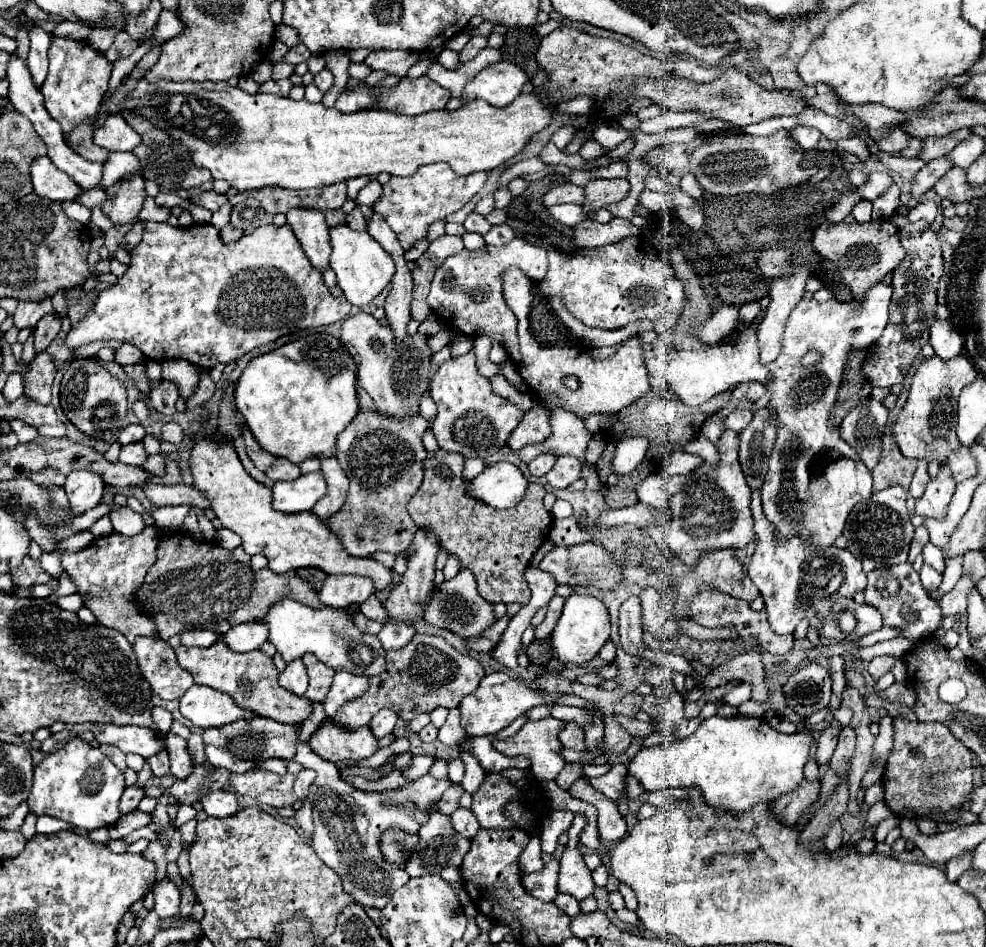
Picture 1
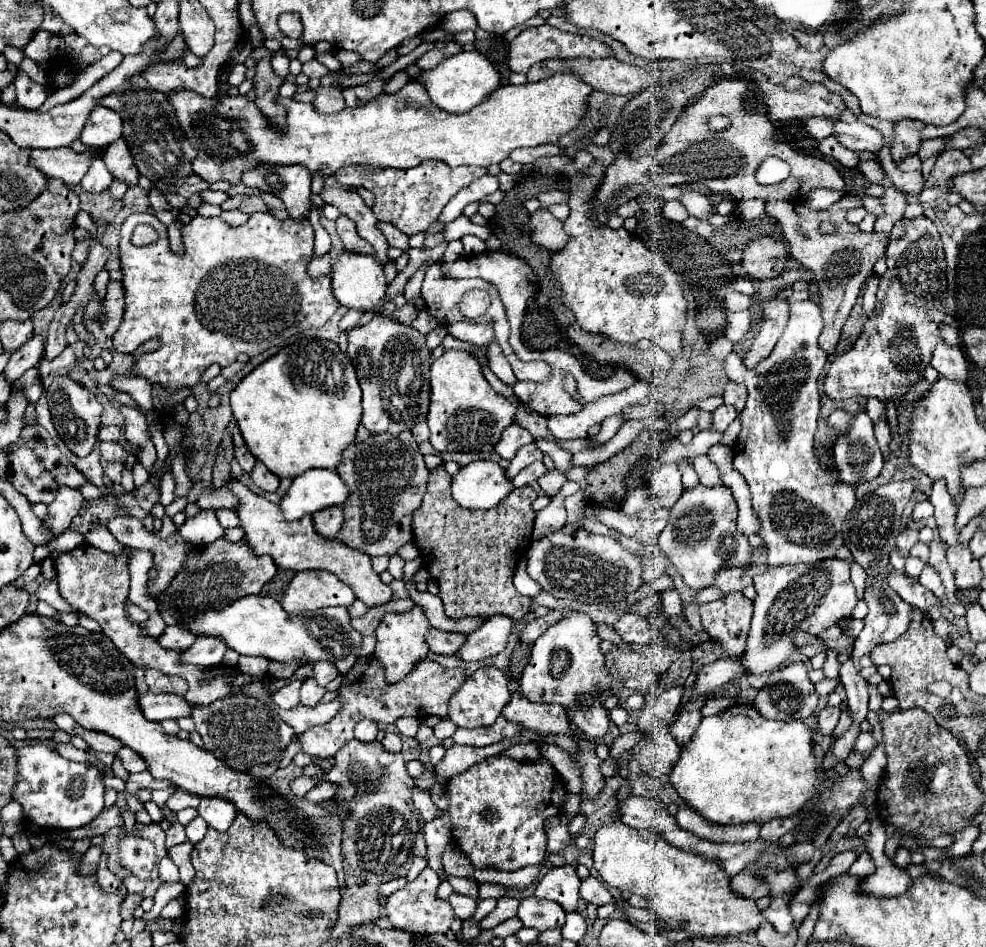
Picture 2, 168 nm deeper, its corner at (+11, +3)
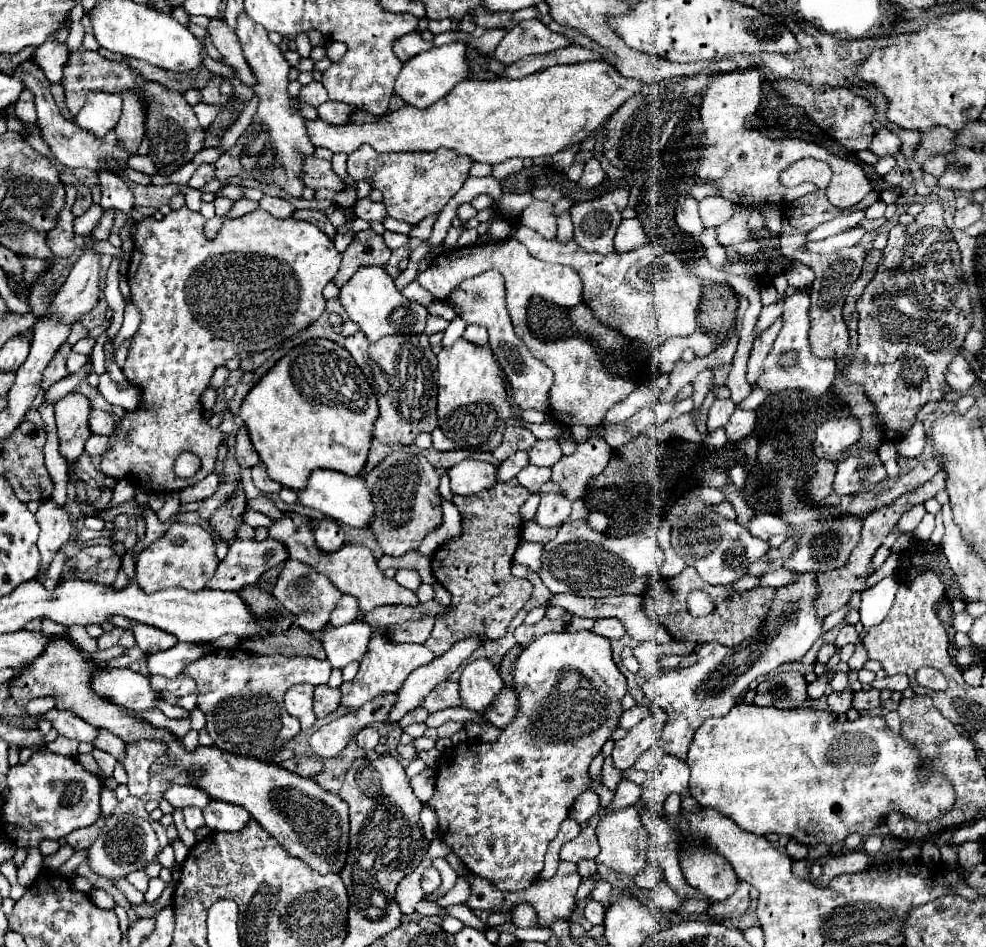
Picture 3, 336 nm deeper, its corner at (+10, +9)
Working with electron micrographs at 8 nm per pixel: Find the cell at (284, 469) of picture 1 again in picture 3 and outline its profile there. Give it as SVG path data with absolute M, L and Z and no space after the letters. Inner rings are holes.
M258 463L256 467L252 467L252 481L254 481L254 485L256 485L262 493L278 493L278 491L282 489L282 485L274 483L274 481L268 477L264 463Z

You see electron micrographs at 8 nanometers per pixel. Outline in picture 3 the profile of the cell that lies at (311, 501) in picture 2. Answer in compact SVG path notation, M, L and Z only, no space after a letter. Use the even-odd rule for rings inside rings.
M314 471L310 475L308 487L304 491L298 491L300 503L308 509L314 509L338 523L350 525L354 529L368 529L370 521L374 517L374 503L372 503L372 493L366 487L362 477L346 477L344 473L338 471Z

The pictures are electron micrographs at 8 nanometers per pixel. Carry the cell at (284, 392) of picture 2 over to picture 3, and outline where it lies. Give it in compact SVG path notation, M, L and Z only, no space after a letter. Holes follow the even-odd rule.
M310 339L294 347L260 379L244 399L240 417L248 427L252 445L266 465L270 479L282 487L302 491L314 469L330 469L350 477L362 473L372 445L374 421L378 419L378 401L364 373L344 347L328 339Z

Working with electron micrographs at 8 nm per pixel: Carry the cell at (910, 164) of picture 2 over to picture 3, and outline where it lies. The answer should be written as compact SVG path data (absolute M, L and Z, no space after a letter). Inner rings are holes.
M938 155L938 157L930 159L930 161L926 161L922 167L924 167L924 173L932 173L938 179L946 171L946 159L942 155Z

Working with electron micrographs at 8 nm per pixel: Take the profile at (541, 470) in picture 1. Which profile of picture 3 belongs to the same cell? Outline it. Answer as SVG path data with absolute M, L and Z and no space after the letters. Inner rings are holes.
M528 465L524 467L518 475L516 475L518 483L528 489L530 493L538 493L540 487L550 479L550 469L548 467L534 467L534 465Z

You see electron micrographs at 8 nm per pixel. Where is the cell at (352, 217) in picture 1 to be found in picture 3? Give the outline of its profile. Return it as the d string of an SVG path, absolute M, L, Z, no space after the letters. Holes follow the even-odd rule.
M374 229L360 231L354 235L350 247L342 253L342 263L338 273L334 275L332 283L340 289L362 265L384 265L390 259L390 249L386 247L382 235Z

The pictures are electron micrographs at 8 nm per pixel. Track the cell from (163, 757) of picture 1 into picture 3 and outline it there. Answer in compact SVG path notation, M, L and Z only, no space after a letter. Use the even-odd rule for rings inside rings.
M100 729L98 737L94 739L94 747L114 755L116 759L120 759L124 755L124 741L120 737L116 737L114 733L110 733L108 729Z

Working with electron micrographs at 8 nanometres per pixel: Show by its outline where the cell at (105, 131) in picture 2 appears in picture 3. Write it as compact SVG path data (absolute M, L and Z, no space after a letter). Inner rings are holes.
M90 91L86 105L76 115L76 123L94 133L96 137L104 137L112 131L120 119L122 111L122 97L116 93L98 93Z

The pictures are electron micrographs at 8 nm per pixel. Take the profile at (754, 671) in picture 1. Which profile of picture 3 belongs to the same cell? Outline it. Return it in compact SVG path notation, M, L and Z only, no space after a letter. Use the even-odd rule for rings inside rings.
M654 709L646 719L642 719L636 727L632 727L622 741L616 741L612 751L612 765L620 771L630 769L638 759L638 755L650 749L658 741L664 725L666 725L666 711Z

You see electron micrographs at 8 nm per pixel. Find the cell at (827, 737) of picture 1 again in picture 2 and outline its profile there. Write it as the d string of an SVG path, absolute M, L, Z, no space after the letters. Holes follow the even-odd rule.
M825 707L825 709L821 709L821 713L817 717L821 735L831 735L833 733L833 729L835 729L835 725L839 721L839 713L841 713L839 707Z

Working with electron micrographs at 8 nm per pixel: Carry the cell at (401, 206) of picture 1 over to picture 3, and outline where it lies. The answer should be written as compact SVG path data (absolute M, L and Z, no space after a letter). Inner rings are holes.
M362 145L348 155L348 175L352 181L368 181L374 189L382 191L390 217L416 225L426 215L444 209L464 185L472 163L470 157L458 155L452 149L436 149L432 153L376 153L370 145Z

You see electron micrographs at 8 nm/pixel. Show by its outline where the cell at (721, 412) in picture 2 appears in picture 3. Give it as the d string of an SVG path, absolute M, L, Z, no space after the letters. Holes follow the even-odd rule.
M716 399L708 411L708 431L724 427L734 413L736 405L730 399Z

